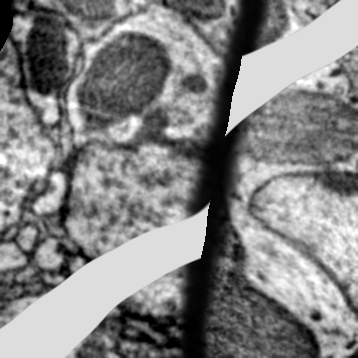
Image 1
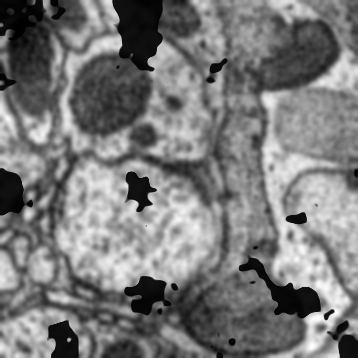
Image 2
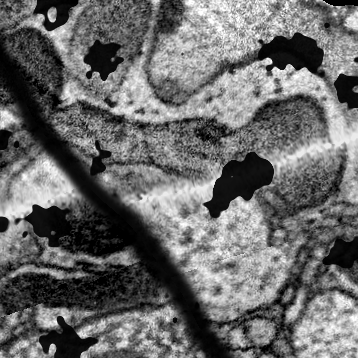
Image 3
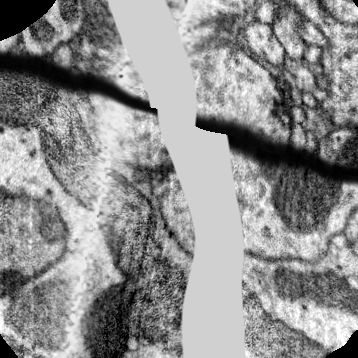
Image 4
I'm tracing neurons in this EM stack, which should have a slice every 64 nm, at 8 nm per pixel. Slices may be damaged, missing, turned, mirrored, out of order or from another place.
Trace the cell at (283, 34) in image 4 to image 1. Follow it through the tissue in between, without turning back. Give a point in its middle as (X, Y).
(26, 238)

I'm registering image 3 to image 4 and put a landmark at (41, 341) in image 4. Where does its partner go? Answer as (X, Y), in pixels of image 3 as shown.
(104, 1)

